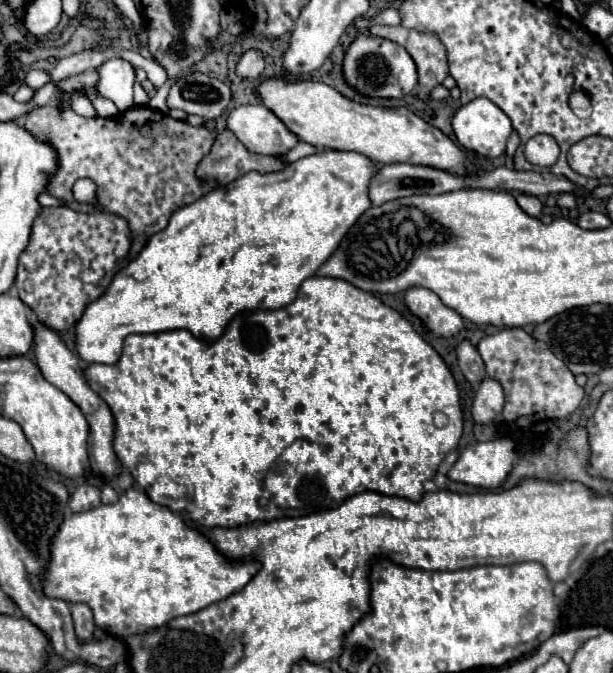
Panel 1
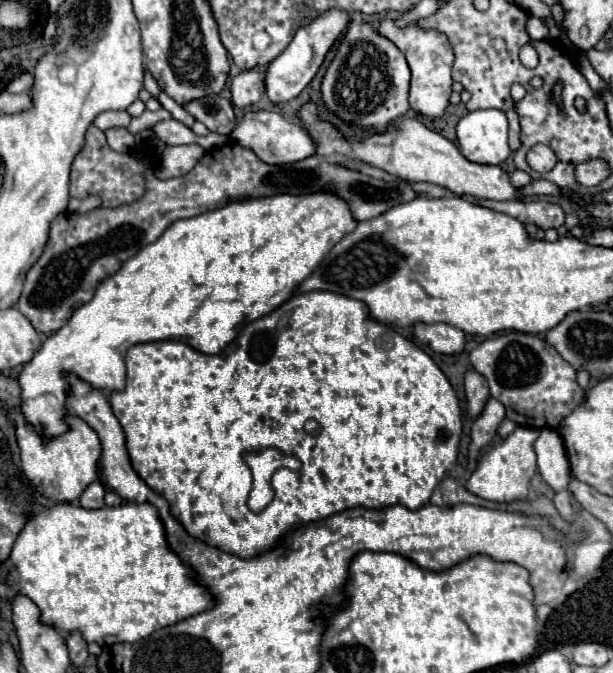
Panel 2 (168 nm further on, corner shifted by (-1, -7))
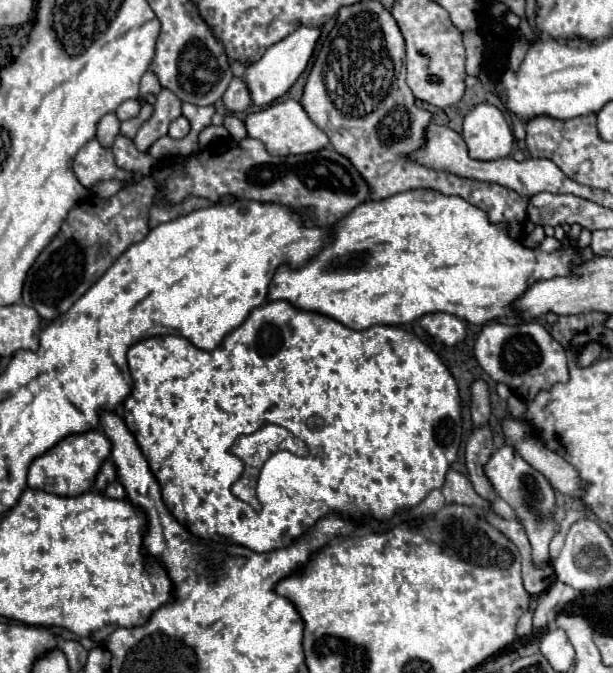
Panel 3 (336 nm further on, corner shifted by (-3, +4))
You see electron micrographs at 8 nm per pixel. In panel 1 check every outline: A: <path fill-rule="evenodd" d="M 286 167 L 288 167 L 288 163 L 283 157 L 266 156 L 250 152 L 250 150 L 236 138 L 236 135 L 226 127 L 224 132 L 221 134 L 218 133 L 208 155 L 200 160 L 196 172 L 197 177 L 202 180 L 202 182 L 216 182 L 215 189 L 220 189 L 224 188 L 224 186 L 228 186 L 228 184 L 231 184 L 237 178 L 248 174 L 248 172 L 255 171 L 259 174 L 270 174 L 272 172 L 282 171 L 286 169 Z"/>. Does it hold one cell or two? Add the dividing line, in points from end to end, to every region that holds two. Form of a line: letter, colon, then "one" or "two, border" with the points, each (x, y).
A: one

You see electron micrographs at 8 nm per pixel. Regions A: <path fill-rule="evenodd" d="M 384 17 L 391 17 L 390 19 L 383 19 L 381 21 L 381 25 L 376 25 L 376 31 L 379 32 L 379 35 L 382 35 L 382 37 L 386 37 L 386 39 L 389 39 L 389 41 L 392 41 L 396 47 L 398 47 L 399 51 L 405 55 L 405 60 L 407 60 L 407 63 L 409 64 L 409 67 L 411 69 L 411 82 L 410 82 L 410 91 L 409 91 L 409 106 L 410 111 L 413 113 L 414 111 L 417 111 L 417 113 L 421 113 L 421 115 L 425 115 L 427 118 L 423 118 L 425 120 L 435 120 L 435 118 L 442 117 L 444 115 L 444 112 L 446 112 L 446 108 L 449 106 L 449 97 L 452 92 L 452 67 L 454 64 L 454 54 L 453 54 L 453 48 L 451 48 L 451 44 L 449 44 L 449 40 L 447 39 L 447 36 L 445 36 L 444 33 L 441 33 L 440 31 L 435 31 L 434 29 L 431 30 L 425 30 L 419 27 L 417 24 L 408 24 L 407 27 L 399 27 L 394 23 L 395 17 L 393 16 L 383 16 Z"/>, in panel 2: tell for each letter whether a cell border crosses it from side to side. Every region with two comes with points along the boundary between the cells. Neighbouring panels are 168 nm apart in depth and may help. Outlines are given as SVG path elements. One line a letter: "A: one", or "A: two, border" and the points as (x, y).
A: one

